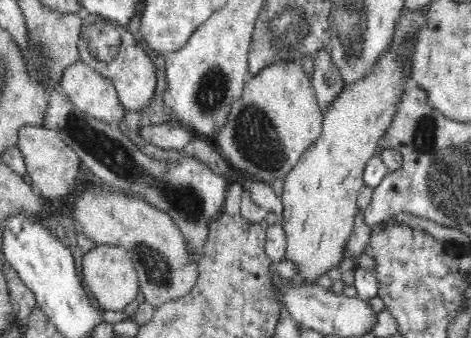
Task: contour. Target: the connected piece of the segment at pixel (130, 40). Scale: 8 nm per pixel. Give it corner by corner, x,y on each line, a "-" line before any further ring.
116,24
116,29
121,37
119,51
109,62
101,61
103,56
95,56
89,50
89,44
85,42
85,38
81,36
78,40
78,51
81,54
80,60
88,64
93,70
100,72
114,83
117,90
119,101
123,107
128,110
147,110
151,106
151,99
155,98
155,89
157,86
157,75
155,69
155,57
151,58
151,54
147,54
147,50
139,42
135,41
135,34
130,34
125,27

